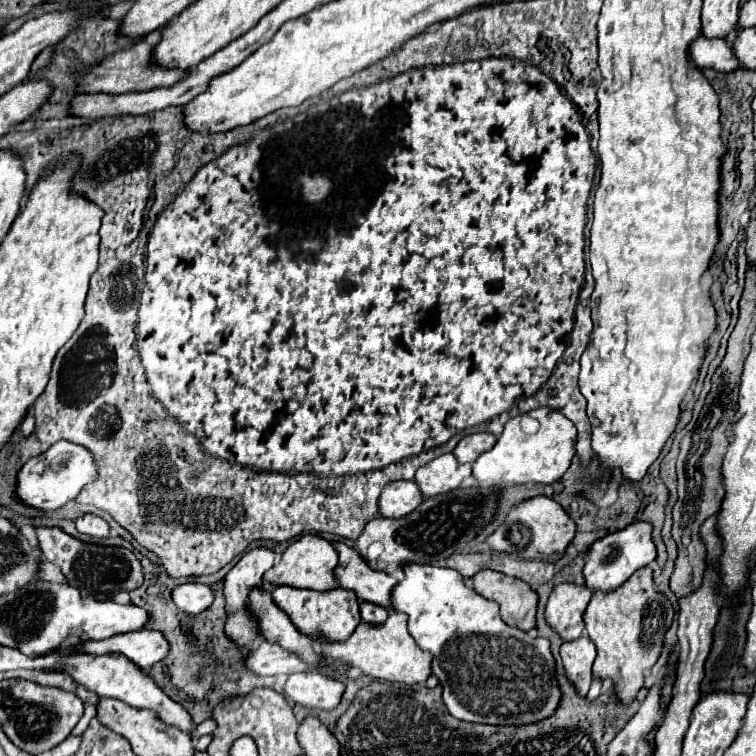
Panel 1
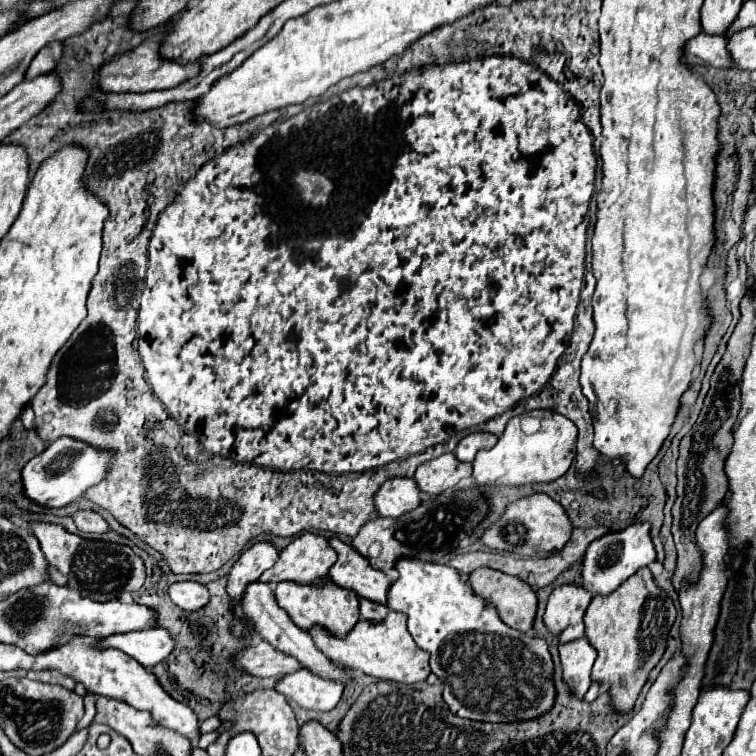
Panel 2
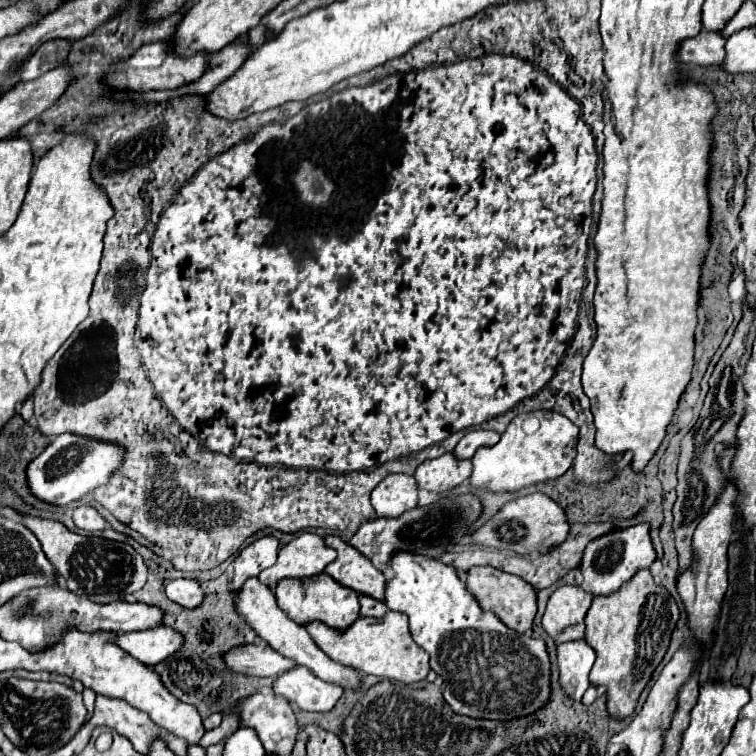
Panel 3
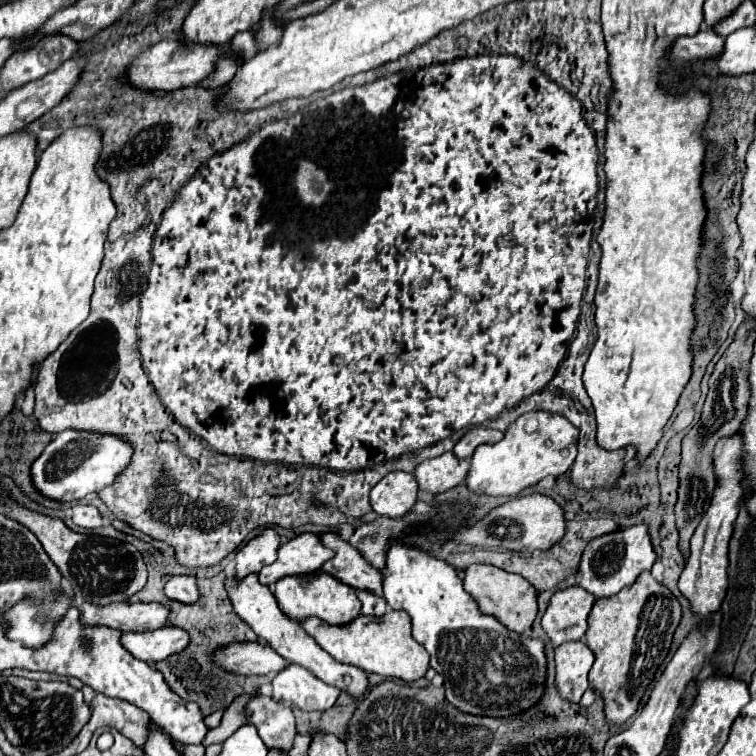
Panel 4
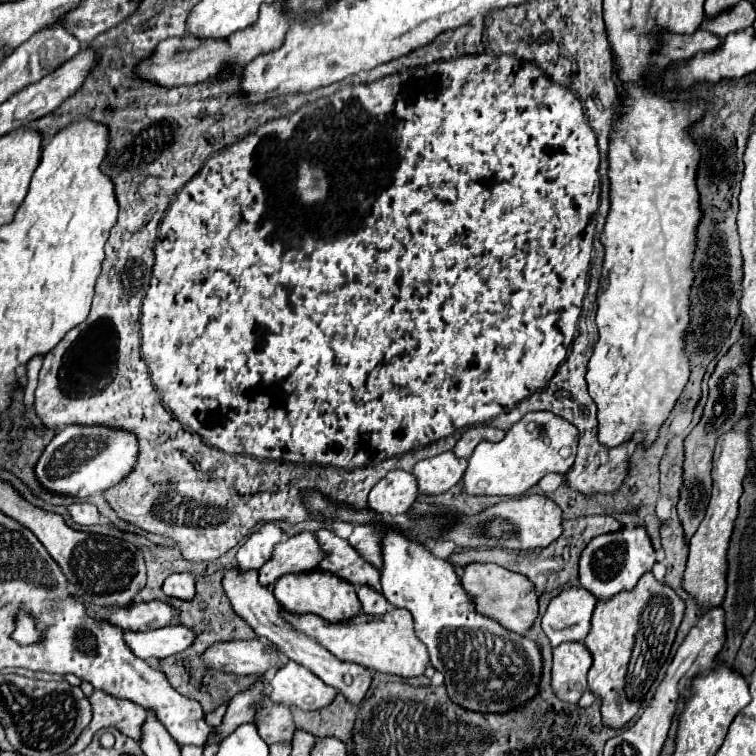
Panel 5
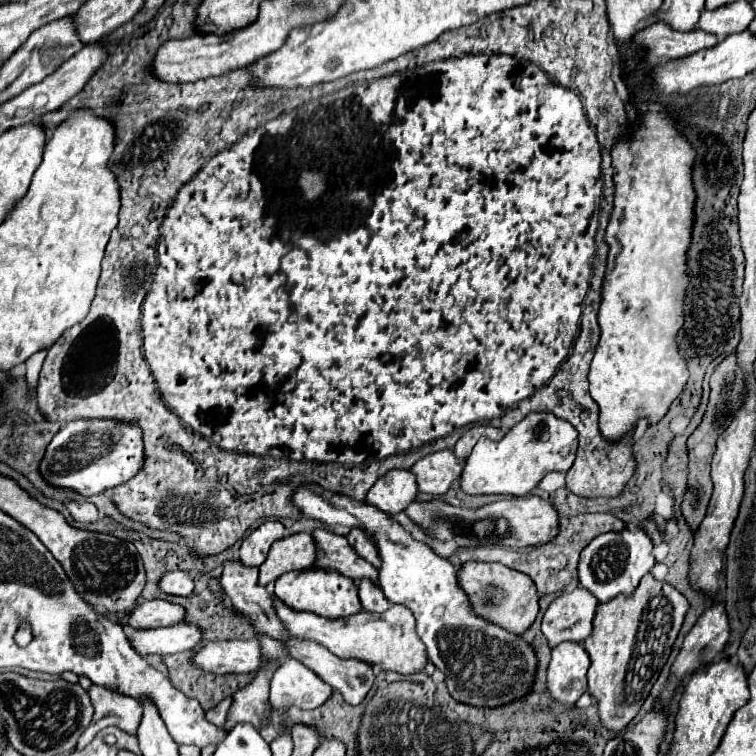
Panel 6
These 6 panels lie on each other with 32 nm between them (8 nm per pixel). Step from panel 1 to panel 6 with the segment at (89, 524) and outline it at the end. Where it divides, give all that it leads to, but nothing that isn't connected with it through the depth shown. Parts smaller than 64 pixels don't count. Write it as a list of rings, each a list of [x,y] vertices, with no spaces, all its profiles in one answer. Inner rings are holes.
[[[68,500],[64,504],[66,504],[68,512],[72,514],[72,518],[78,520],[78,522],[94,522],[94,520],[98,520],[98,508],[94,504],[90,504],[90,502]]]

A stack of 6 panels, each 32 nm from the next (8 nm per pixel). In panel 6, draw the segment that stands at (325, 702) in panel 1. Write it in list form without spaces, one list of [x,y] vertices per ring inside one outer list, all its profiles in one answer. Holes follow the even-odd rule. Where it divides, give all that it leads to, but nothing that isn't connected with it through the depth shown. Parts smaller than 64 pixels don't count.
[[[286,658],[272,676],[270,704],[280,708],[298,706],[304,710],[318,708],[332,694],[332,686],[320,680],[308,666],[294,658]]]

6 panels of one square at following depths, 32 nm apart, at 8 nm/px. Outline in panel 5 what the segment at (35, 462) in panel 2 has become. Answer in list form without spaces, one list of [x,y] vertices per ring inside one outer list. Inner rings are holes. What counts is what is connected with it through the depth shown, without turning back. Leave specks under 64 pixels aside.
[[[70,424],[68,428],[58,430],[52,442],[46,446],[42,458],[36,464],[36,476],[42,482],[42,486],[52,492],[64,492],[64,494],[72,494],[78,498],[86,498],[92,494],[102,494],[104,490],[116,486],[118,480],[124,480],[124,476],[128,476],[128,472],[136,468],[138,452],[140,448],[138,448],[138,440],[134,432],[128,432],[122,428],[108,428],[102,424],[96,424],[96,426]]]

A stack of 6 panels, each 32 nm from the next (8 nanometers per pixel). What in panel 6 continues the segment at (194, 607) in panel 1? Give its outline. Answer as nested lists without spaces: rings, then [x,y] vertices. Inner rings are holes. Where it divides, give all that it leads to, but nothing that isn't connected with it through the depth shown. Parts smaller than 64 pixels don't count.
[[[182,570],[164,572],[158,586],[164,594],[178,594],[178,596],[190,596],[194,590],[192,576],[188,572],[182,572]]]

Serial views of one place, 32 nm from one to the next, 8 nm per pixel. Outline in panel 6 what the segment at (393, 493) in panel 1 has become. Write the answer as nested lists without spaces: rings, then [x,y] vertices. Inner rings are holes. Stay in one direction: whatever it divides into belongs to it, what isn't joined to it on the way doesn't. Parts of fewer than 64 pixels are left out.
[[[390,470],[368,490],[366,502],[394,516],[416,498],[416,478],[410,470]]]

